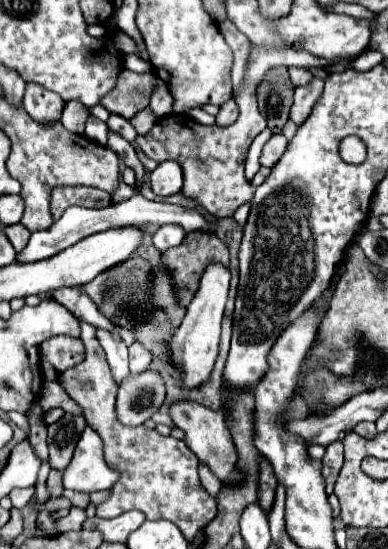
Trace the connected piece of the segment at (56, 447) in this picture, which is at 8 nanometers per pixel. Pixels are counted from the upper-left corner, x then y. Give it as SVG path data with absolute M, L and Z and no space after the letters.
M65 412L61 420L57 420L55 424L47 426L49 430L49 464L51 468L63 472L67 468L67 464L71 462L75 444L79 440L79 436L83 434L87 422L81 414L71 414Z

